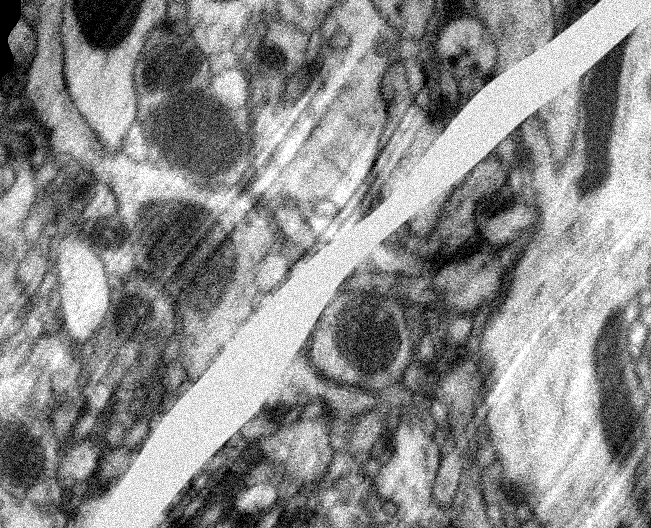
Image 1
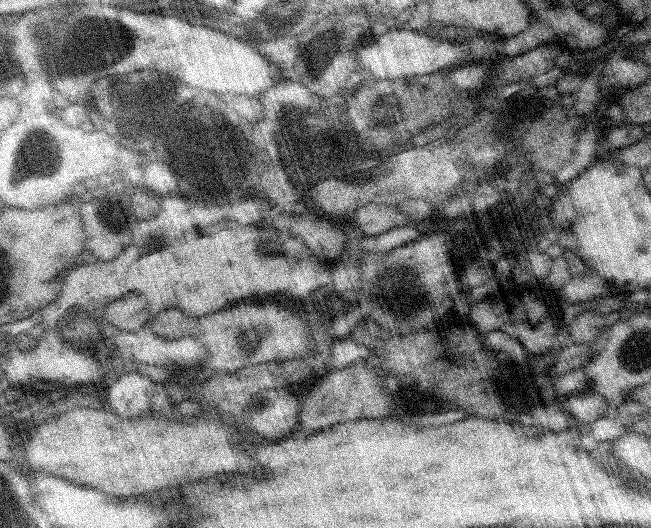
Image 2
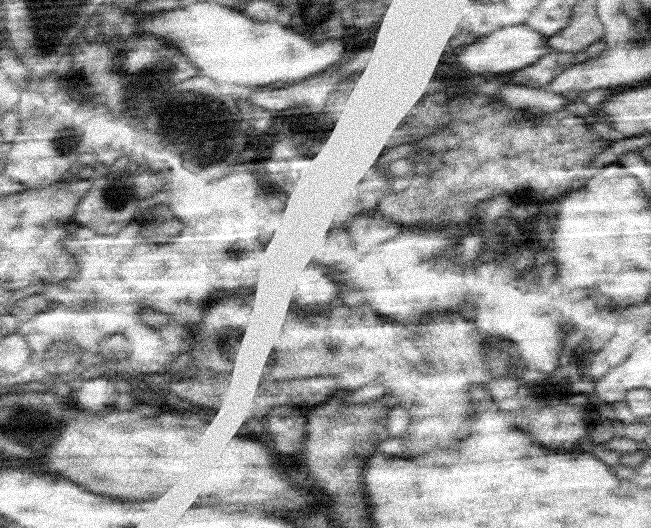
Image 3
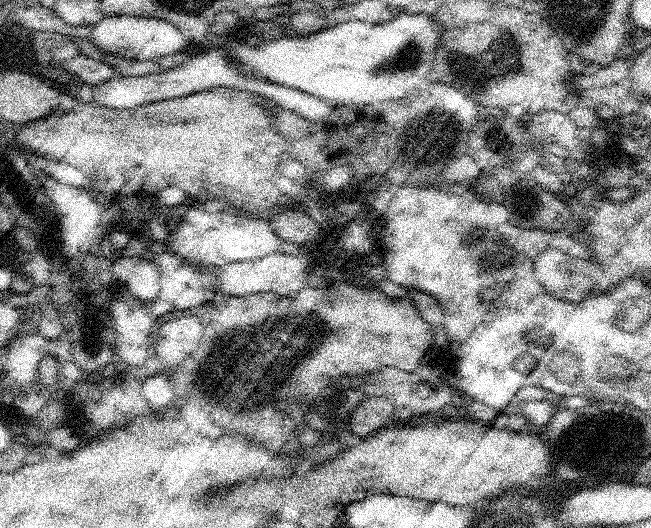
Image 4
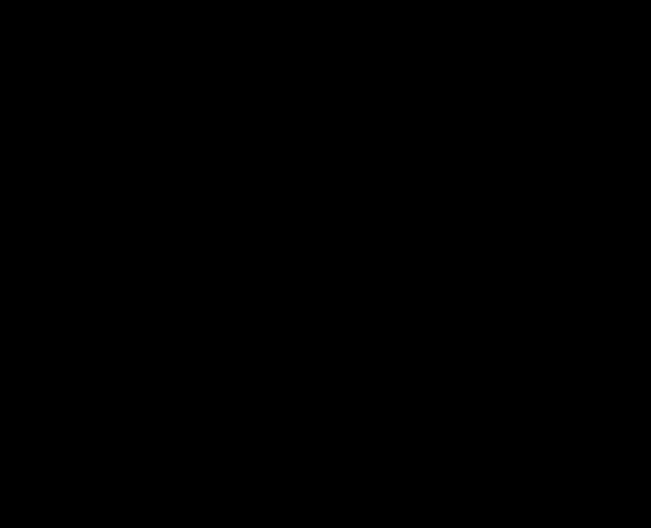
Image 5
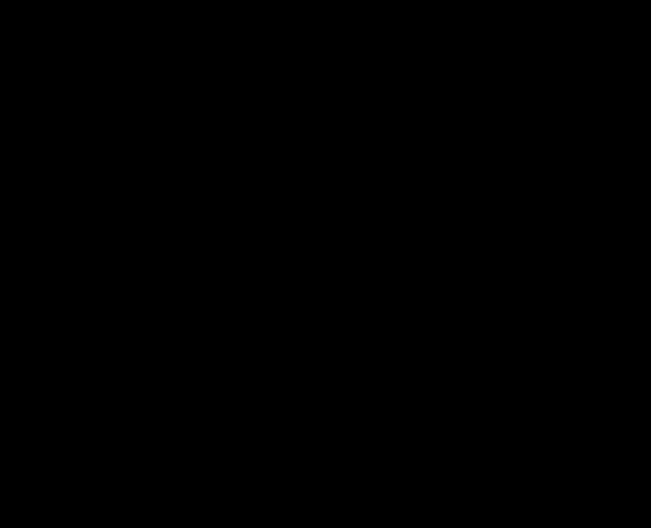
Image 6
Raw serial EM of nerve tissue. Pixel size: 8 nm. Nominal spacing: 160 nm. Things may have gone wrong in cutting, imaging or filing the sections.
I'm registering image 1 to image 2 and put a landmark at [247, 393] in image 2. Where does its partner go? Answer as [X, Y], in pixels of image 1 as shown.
[483, 195]

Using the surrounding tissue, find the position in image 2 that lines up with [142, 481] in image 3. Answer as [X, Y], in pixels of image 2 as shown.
[162, 478]

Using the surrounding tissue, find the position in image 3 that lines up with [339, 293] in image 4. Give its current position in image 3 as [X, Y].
[334, 304]

